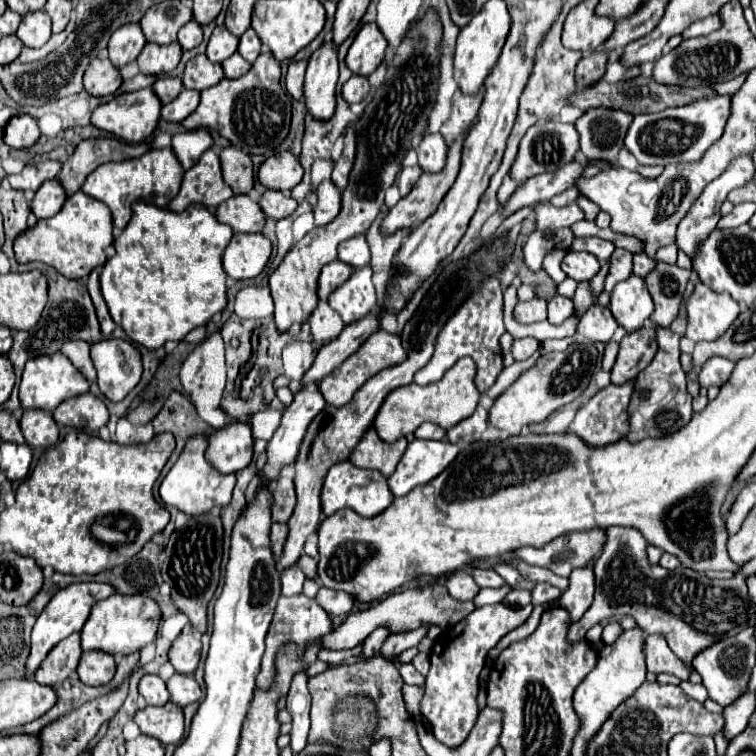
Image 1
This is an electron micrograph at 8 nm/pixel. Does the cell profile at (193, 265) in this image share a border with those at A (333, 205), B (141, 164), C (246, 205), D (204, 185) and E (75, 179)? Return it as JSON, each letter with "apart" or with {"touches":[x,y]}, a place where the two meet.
{"A":"apart","B":{"touches":[146,203]},"C":{"touches":[224,223]},"D":{"touches":[187,207]},"E":"apart"}

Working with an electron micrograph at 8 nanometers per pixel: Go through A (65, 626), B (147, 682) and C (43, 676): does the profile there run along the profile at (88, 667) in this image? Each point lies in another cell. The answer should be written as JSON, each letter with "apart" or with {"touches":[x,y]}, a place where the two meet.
{"A":"apart","B":"apart","C":{"touches":[78,662]}}

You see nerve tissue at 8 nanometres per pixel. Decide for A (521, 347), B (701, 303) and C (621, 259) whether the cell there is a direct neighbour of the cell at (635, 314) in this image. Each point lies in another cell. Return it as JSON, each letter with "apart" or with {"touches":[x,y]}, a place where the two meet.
{"A":"apart","B":"apart","C":{"touches":[620,281]}}

